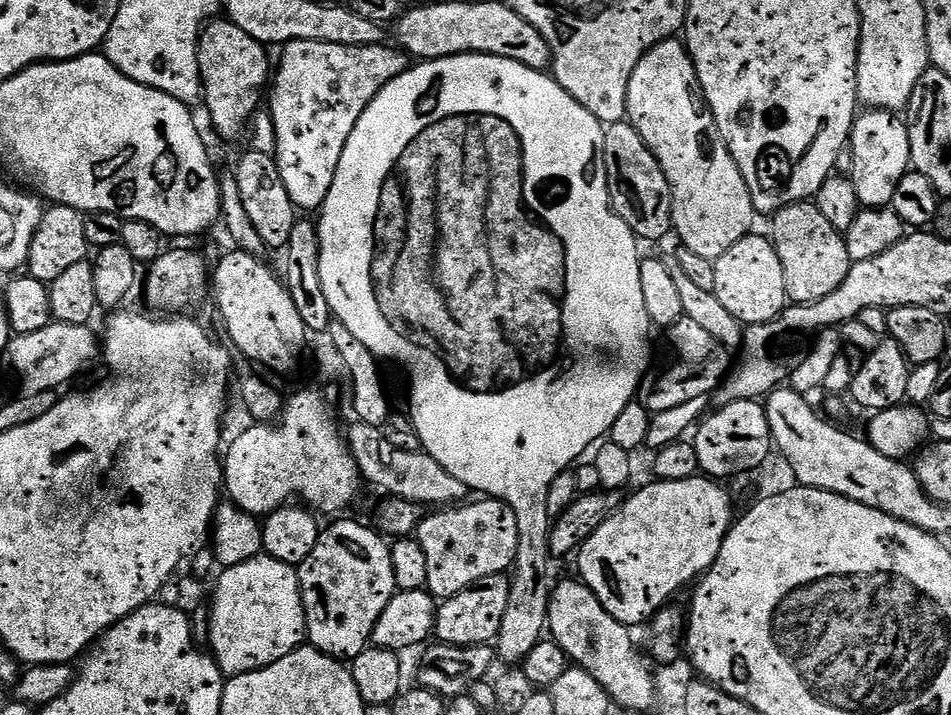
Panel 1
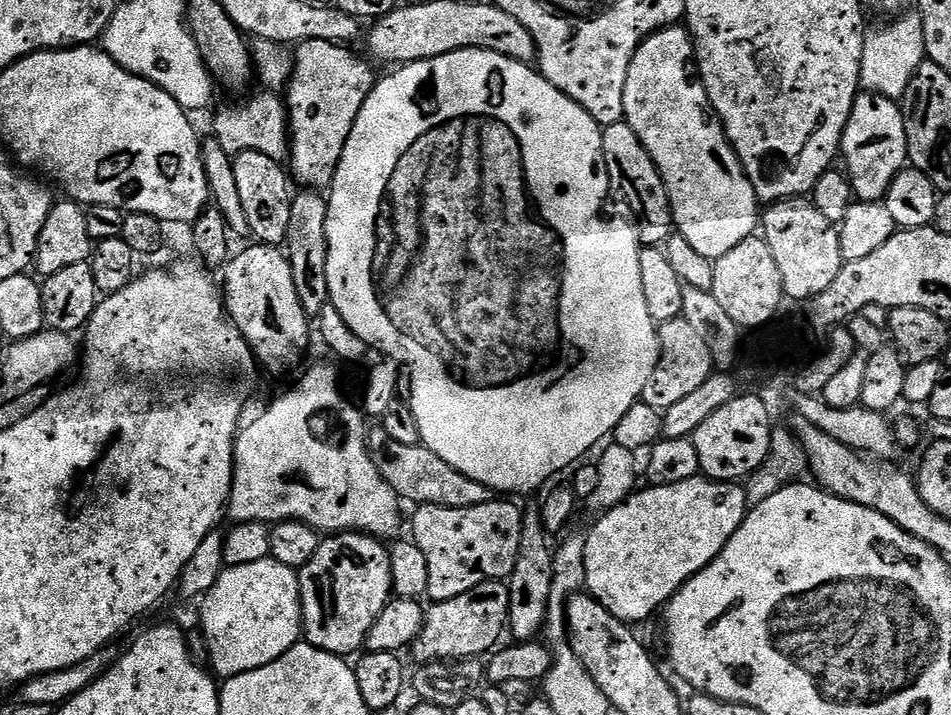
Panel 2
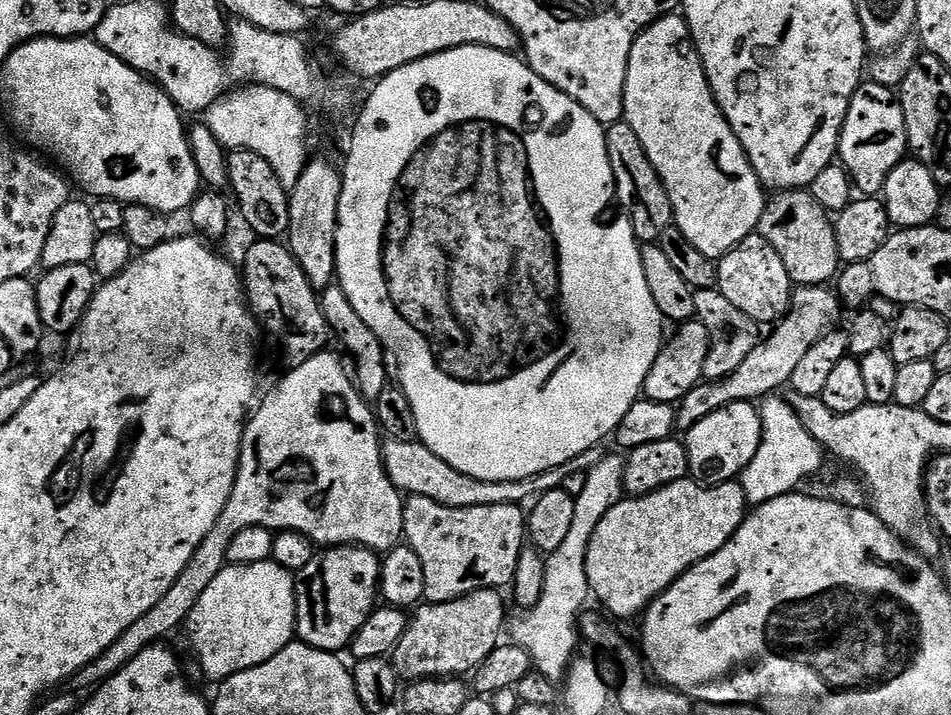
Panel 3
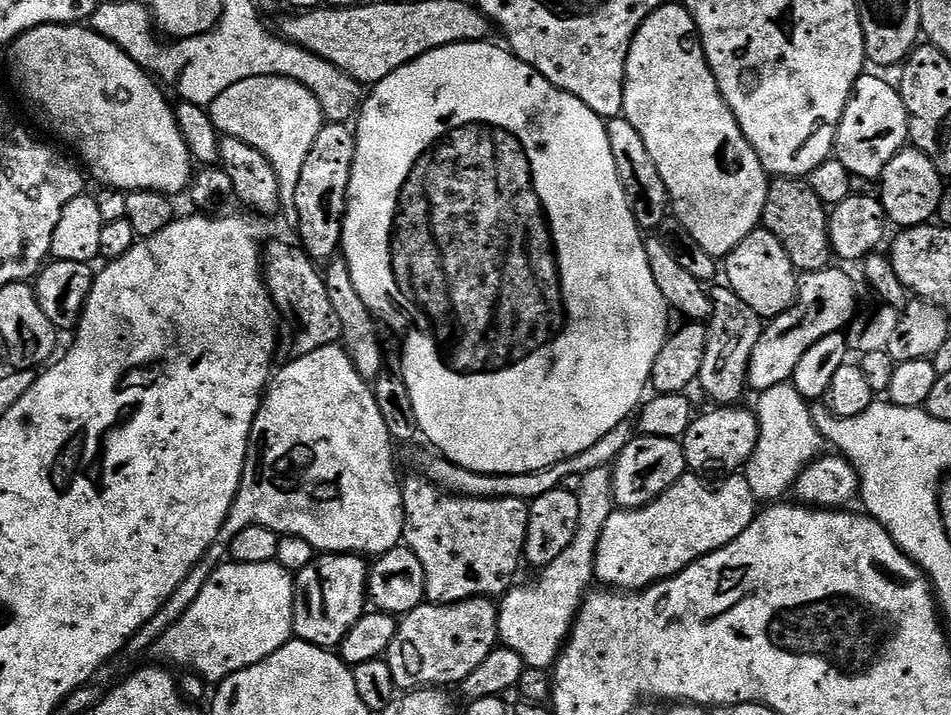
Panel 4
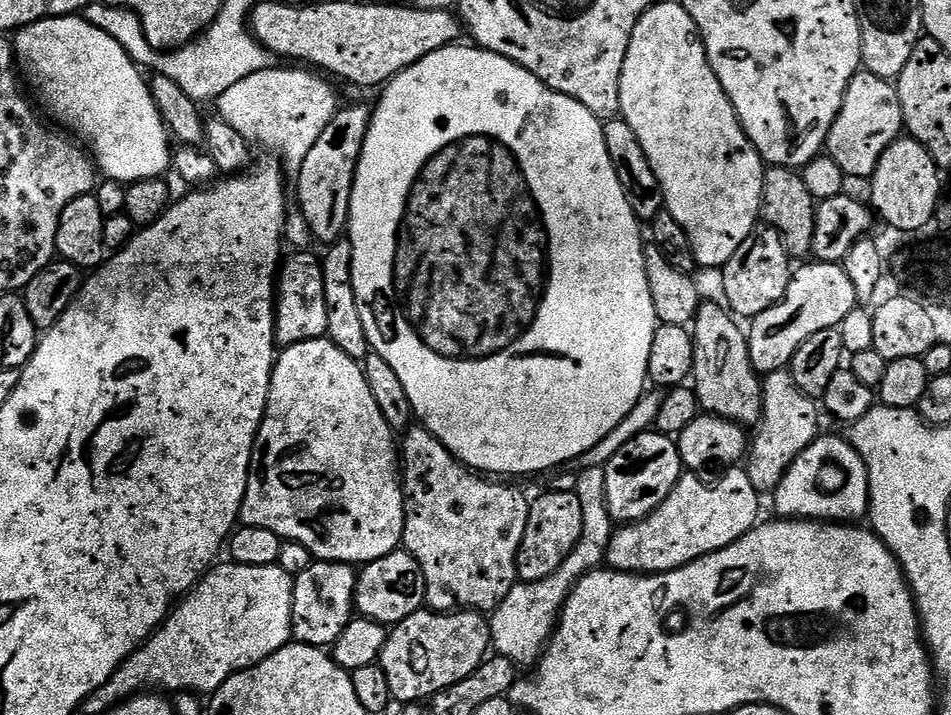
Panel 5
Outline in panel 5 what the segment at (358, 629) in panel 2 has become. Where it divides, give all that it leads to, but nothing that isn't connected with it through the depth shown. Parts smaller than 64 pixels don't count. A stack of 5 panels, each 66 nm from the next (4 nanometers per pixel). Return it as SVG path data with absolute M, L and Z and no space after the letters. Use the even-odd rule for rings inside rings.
M316 560L292 585L292 634L299 643L327 649L354 619L357 569L337 560Z

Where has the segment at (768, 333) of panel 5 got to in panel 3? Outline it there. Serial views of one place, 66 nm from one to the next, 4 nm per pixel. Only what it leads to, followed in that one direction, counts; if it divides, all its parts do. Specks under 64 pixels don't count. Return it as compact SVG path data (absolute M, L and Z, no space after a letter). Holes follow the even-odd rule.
M801 285L793 291L793 301L785 316L773 327L774 332L768 335L756 344L754 350L747 355L745 361L734 374L727 376L722 380L704 380L698 387L695 387L690 394L683 397L677 405L676 424L677 427L684 432L694 427L702 418L712 416L714 410L722 409L728 404L741 402L749 402L748 400L757 400L769 397L777 393L782 386L787 387L794 374L795 367L802 362L803 355L806 354L814 342L821 339L824 333L833 325L831 324L838 316L838 312L842 309L839 295L825 285Z

